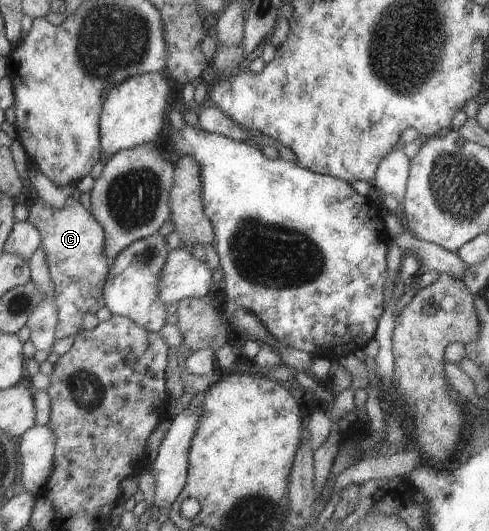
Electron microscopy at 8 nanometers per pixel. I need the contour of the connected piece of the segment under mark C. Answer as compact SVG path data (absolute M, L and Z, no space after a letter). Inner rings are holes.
M37 198L26 220L32 222L40 234L40 248L44 250L53 283L57 318L55 339L76 335L83 329L82 316L85 313L94 315L104 306L103 286L112 264L104 258L104 228L74 198L68 198L67 204L60 209L51 208Z

